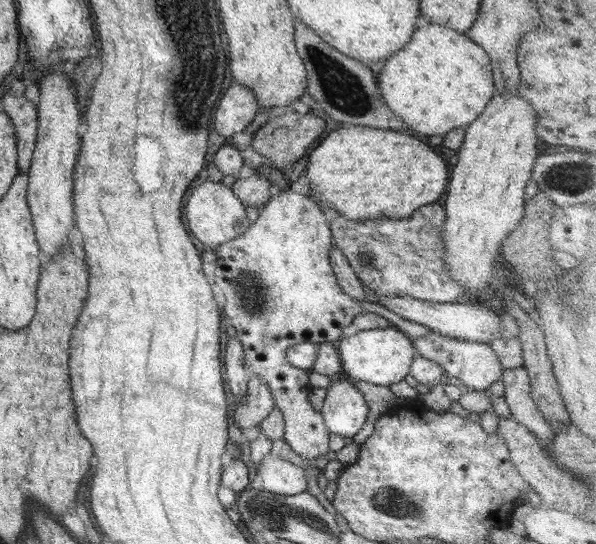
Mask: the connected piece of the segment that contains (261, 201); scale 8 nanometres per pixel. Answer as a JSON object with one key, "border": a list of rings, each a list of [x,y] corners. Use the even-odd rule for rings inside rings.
{"border":[[[255,171],[255,173],[248,178],[237,178],[231,186],[231,190],[235,193],[235,196],[243,201],[243,205],[246,207],[255,206],[261,210],[271,196],[269,192],[271,178],[272,177],[265,177]]]}

